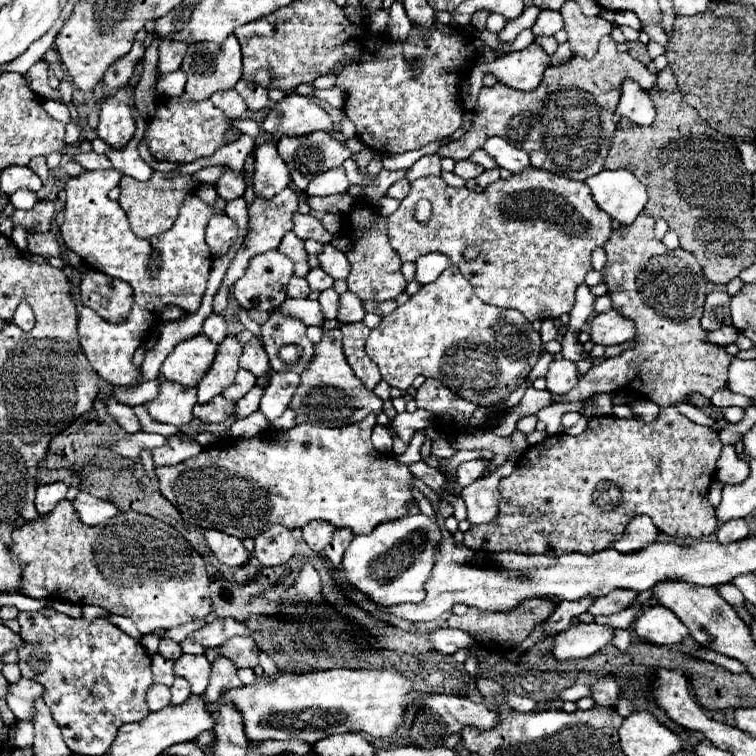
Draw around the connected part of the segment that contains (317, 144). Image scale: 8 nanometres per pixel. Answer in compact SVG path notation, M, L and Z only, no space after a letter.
M311 132L309 136L299 138L285 136L277 142L277 150L299 190L305 190L309 180L313 180L319 172L337 168L351 158L347 144L333 138L331 132Z

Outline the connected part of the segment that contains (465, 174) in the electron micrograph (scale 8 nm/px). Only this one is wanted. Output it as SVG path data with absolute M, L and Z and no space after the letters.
M459 160L459 162L455 164L455 170L453 170L453 172L455 172L457 176L469 180L469 178L477 178L477 176L483 172L483 168L481 168L479 164L473 164L471 160Z

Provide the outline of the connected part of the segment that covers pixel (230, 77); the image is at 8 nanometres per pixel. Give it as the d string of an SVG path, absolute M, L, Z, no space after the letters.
M231 34L223 44L215 42L189 44L181 70L187 74L185 92L189 92L193 100L205 100L219 90L231 90L241 80L241 48L237 38Z

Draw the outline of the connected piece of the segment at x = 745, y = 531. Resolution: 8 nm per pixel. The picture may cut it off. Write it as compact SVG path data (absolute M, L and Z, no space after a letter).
M729 520L729 522L723 522L719 528L717 528L717 540L721 544L731 544L731 542L737 542L737 540L743 540L749 536L749 528L745 524L745 520Z

